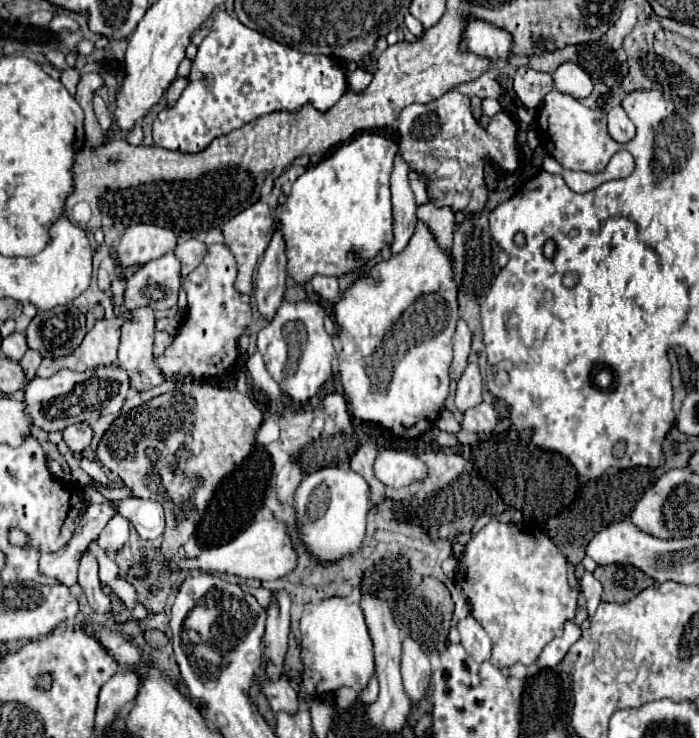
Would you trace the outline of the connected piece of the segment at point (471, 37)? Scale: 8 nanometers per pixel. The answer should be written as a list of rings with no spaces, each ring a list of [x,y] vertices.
[[[466,17],[460,51],[476,53],[478,57],[490,59],[494,65],[504,65],[510,61],[512,35],[488,21]]]

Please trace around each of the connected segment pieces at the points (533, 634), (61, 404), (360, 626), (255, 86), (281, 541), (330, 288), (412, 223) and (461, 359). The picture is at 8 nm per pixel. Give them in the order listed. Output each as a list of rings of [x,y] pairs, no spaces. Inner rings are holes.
[[[488,521],[478,533],[466,543],[454,581],[462,587],[468,597],[472,617],[490,635],[494,649],[490,663],[496,667],[510,667],[514,663],[532,665],[536,663],[542,649],[558,635],[562,635],[564,621],[574,619],[578,605],[578,589],[570,589],[566,577],[566,559],[558,547],[540,529],[526,529],[522,525]]]
[[[108,365],[100,369],[88,369],[84,373],[60,369],[52,377],[36,377],[26,387],[26,411],[32,415],[36,427],[50,431],[62,431],[72,423],[88,421],[96,415],[118,413],[130,391],[130,377],[118,365]]]
[[[342,597],[314,601],[304,605],[300,619],[300,659],[304,663],[302,689],[314,697],[332,697],[342,687],[362,691],[374,677],[372,639],[362,615],[360,605],[346,603]]]
[[[220,9],[214,15],[214,25],[210,33],[198,47],[198,53],[192,61],[192,71],[188,75],[190,85],[184,89],[174,107],[164,107],[154,119],[154,145],[180,153],[198,153],[204,151],[216,137],[228,135],[232,129],[240,129],[256,117],[262,117],[272,111],[296,111],[304,103],[312,101],[312,105],[320,111],[330,109],[346,91],[346,75],[338,61],[326,55],[308,55],[300,53],[292,47],[280,45],[274,39],[268,39],[260,32],[244,27],[236,15]],[[250,83],[252,91],[242,95],[242,85]]]
[[[266,519],[260,523],[252,523],[240,537],[232,539],[228,545],[212,547],[212,549],[202,549],[198,557],[184,557],[180,559],[174,567],[176,571],[192,571],[200,569],[206,573],[228,573],[236,575],[240,579],[260,579],[260,581],[270,581],[270,579],[280,579],[288,571],[292,571],[296,565],[296,553],[292,551],[290,537],[286,535],[286,529],[280,521],[276,519]]]
[[[318,275],[318,277],[314,277],[314,279],[310,281],[310,285],[312,285],[312,289],[314,289],[324,301],[328,301],[328,303],[336,303],[336,301],[340,299],[338,279],[334,279],[334,277],[322,277],[322,275]]]
[[[396,155],[396,161],[394,161],[390,189],[392,189],[392,203],[394,203],[392,255],[396,255],[396,253],[402,253],[404,245],[408,245],[408,241],[416,229],[416,221],[418,221],[414,193],[408,183],[408,165],[400,155]]]
[[[460,319],[456,333],[454,333],[454,359],[450,365],[450,377],[454,381],[458,381],[466,369],[466,361],[468,361],[468,353],[470,353],[470,341],[472,341],[472,333],[470,333],[466,321]]]

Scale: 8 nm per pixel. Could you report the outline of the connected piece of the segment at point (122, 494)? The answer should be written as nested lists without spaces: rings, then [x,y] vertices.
[[[97,483],[100,492],[110,500],[120,500],[128,497],[132,497],[131,491],[127,487],[122,488],[110,488],[109,486]]]

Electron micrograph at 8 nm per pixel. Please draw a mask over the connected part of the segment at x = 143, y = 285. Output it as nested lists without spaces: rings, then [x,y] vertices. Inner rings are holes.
[[[166,253],[128,277],[126,307],[136,309],[140,305],[154,305],[158,299],[174,299],[176,305],[180,285],[180,261],[174,253]]]

